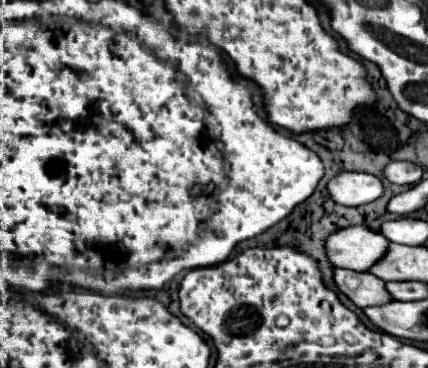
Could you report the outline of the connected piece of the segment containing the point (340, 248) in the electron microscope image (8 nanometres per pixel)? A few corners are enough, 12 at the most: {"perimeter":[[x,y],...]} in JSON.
{"perimeter":[[368,227],[332,233],[326,257],[334,267],[368,271],[386,237]]}

